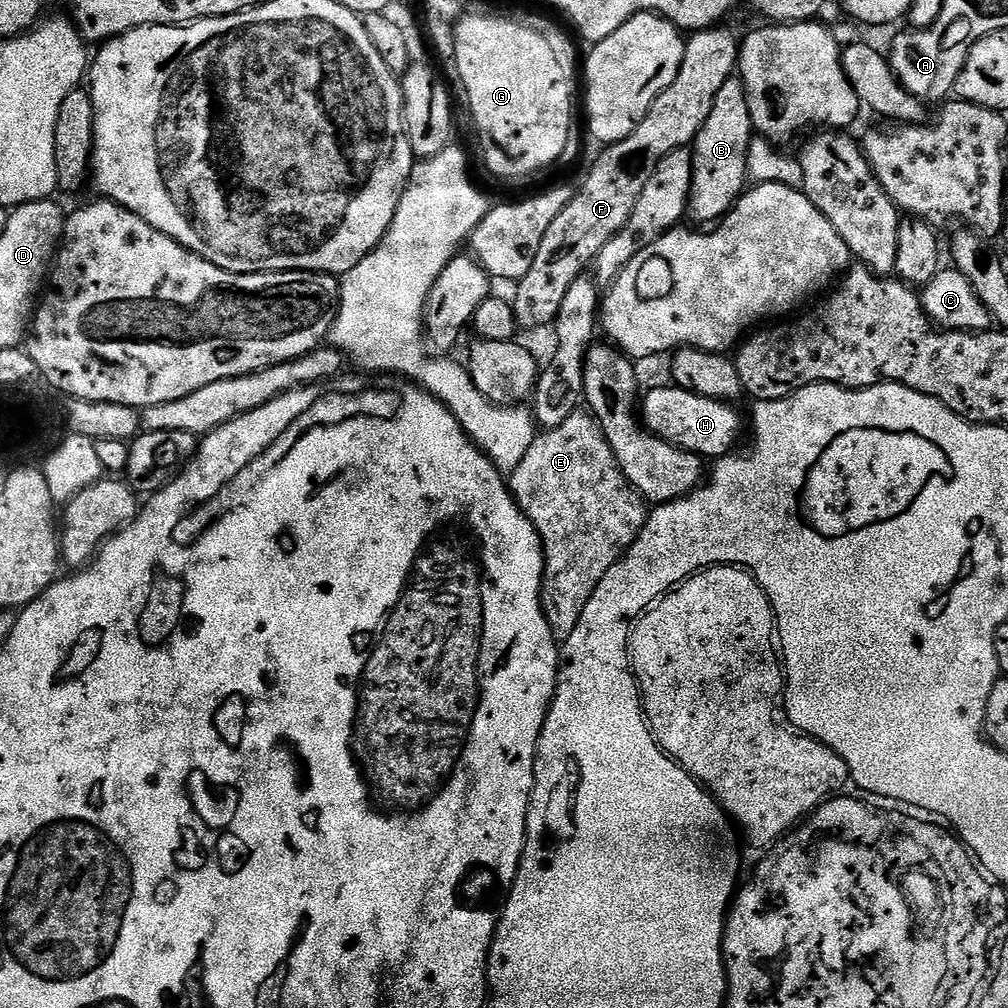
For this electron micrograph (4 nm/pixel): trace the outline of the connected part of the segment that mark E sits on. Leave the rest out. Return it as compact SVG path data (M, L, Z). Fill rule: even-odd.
M580 410L560 426L536 435L518 470L510 473L510 491L540 536L544 547L540 601L557 641L566 641L606 570L636 541L649 509L622 474L600 425Z

